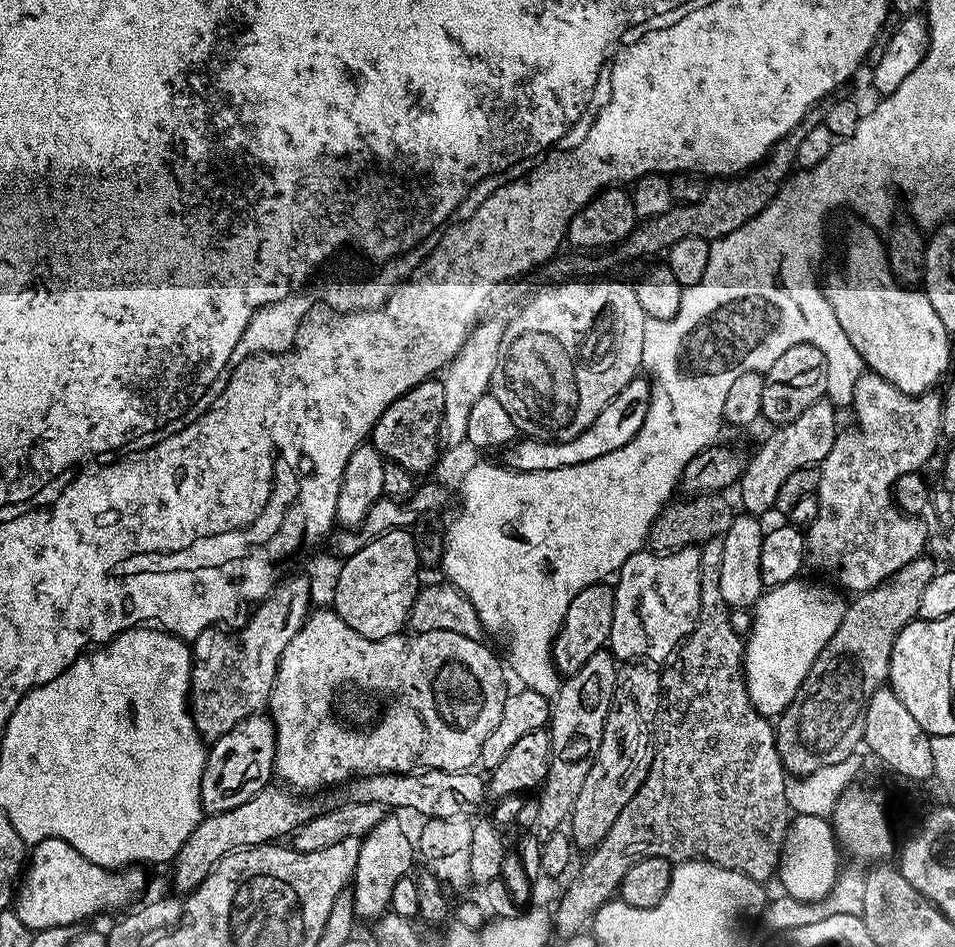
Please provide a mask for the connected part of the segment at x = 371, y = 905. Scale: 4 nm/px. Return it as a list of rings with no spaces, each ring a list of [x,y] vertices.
[[[385,815],[384,819],[367,832],[360,841],[355,875],[350,881],[350,891],[354,898],[354,910],[361,921],[372,920],[385,915],[389,911],[390,893],[394,890],[398,878],[409,875],[413,870],[414,840],[408,837],[404,824],[395,820],[395,815]]]

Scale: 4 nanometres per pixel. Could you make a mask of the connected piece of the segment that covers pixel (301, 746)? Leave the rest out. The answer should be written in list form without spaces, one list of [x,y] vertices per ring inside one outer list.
[[[327,610],[328,612],[313,611],[308,619],[298,630],[298,634],[294,634],[294,638],[290,638],[290,642],[286,646],[286,650],[282,650],[282,658],[278,662],[278,670],[274,678],[274,686],[271,694],[268,695],[266,705],[267,711],[270,713],[273,726],[276,728],[276,758],[274,772],[277,777],[281,776],[283,783],[289,789],[301,790],[300,788],[320,788],[323,784],[340,784],[359,778],[365,774],[373,772],[415,772],[417,770],[427,770],[437,768],[438,770],[446,770],[447,772],[467,772],[479,761],[482,754],[482,742],[486,742],[486,738],[490,734],[490,730],[494,730],[494,726],[498,726],[498,718],[502,718],[502,706],[504,705],[504,697],[506,695],[506,687],[504,688],[504,672],[506,676],[506,668],[500,660],[484,645],[483,639],[475,640],[474,638],[466,638],[466,634],[454,634],[454,630],[430,630],[429,632],[417,632],[415,634],[401,634],[399,636],[391,636],[390,638],[382,638],[381,640],[371,640],[370,638],[362,638],[362,634],[358,634],[354,630],[350,630],[350,626],[346,626],[346,622],[342,622],[342,618],[338,618],[335,610]]]

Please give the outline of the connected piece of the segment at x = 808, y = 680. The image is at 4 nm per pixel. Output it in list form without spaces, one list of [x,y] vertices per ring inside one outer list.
[[[925,554],[916,560],[911,560],[906,566],[902,566],[902,570],[898,570],[885,580],[883,584],[878,585],[877,588],[872,588],[869,592],[861,592],[855,597],[856,600],[847,605],[844,609],[844,617],[842,618],[842,626],[838,626],[838,630],[834,630],[834,638],[830,638],[830,642],[826,642],[826,646],[822,646],[822,654],[818,654],[818,658],[814,658],[814,666],[810,666],[810,674],[806,674],[806,678],[802,682],[802,686],[798,690],[798,694],[794,694],[794,702],[790,702],[790,706],[786,706],[786,710],[780,713],[778,719],[775,721],[774,727],[776,729],[776,749],[780,755],[780,761],[783,762],[785,769],[793,777],[799,778],[807,776],[809,772],[818,770],[822,766],[834,766],[835,764],[843,764],[851,761],[852,751],[857,747],[861,747],[864,738],[864,723],[866,722],[866,706],[870,702],[870,698],[874,694],[874,690],[885,687],[888,679],[888,671],[890,670],[890,654],[894,650],[894,642],[901,632],[911,620],[918,617],[918,601],[922,598],[922,590],[926,590],[926,582],[930,582],[930,578],[934,578],[938,571],[938,564],[931,555]]]

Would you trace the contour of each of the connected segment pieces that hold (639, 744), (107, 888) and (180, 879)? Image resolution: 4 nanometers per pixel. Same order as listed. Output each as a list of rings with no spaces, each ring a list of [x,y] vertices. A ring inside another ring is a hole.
[[[624,662],[617,670],[617,685],[602,742],[593,765],[575,799],[570,815],[570,835],[577,849],[597,848],[610,834],[610,826],[622,814],[626,802],[634,798],[638,786],[646,778],[652,765],[652,750],[656,735],[656,716],[660,713],[660,672],[644,662]]]
[[[46,838],[38,842],[26,860],[26,871],[18,884],[18,891],[14,896],[14,911],[26,926],[33,930],[53,928],[54,926],[79,925],[79,920],[87,916],[96,916],[107,908],[127,909],[132,899],[144,888],[145,869],[140,866],[129,866],[123,870],[109,870],[102,866],[94,866],[70,842],[62,842],[62,838]]]
[[[267,786],[254,794],[249,801],[225,813],[205,815],[200,824],[182,842],[175,860],[171,861],[172,884],[180,894],[193,892],[209,874],[212,867],[231,852],[241,848],[254,848],[261,844],[271,844],[279,841],[279,836],[291,837],[300,825],[310,822],[322,810],[322,804],[316,800],[299,800],[295,791],[287,787],[273,788]]]

